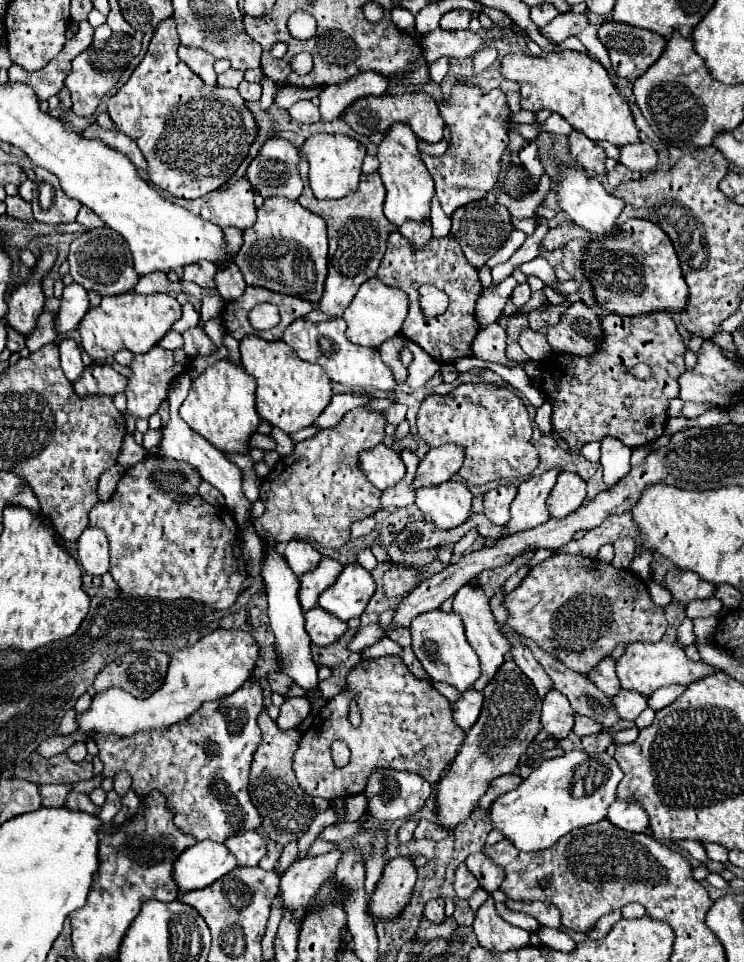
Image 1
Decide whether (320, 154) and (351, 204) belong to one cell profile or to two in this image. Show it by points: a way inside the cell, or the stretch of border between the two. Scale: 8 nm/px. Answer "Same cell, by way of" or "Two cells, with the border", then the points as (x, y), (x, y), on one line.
Two cells, with the border (314, 196), (321, 200), (336, 200), (346, 197), (346, 195), (351, 195), (358, 190), (359, 180), (363, 174)

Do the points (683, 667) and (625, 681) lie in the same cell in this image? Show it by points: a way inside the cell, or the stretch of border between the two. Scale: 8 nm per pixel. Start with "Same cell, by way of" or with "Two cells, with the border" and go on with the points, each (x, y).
Same cell, by way of (624, 670)

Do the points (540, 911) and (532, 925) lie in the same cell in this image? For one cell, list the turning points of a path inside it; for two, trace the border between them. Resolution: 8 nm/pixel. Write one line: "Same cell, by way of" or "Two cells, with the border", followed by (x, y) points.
Two cells, with the border (506, 903), (510, 910), (526, 913), (534, 917), (541, 926)

